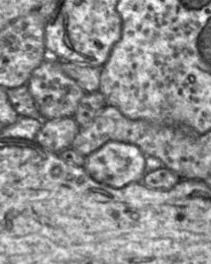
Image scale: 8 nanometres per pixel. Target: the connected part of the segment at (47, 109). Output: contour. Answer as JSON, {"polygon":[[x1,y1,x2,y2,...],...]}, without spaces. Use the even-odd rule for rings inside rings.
{"polygon":[[47,56,33,70,27,83,42,120,73,117,86,93,61,70,59,61]]}

